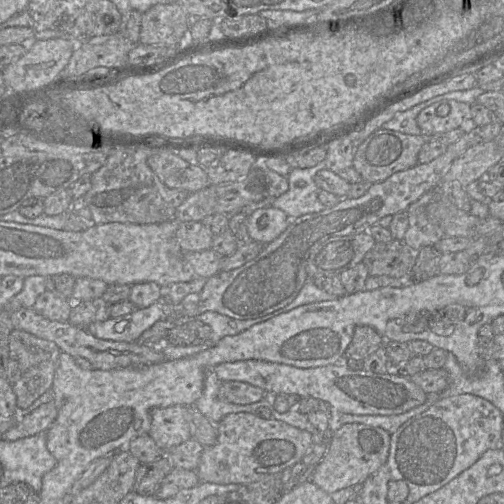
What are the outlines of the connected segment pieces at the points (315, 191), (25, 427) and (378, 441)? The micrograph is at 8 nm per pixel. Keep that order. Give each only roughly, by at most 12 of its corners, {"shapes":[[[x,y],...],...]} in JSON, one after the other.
{"shapes":[[[311,168],[292,169],[287,192],[267,196],[244,207],[249,216],[274,207],[296,219],[324,210]],[[53,400],[30,413],[1,438],[7,441],[46,433],[58,409]],[[351,423],[332,435],[310,481],[329,495],[383,466],[390,436]]]}

